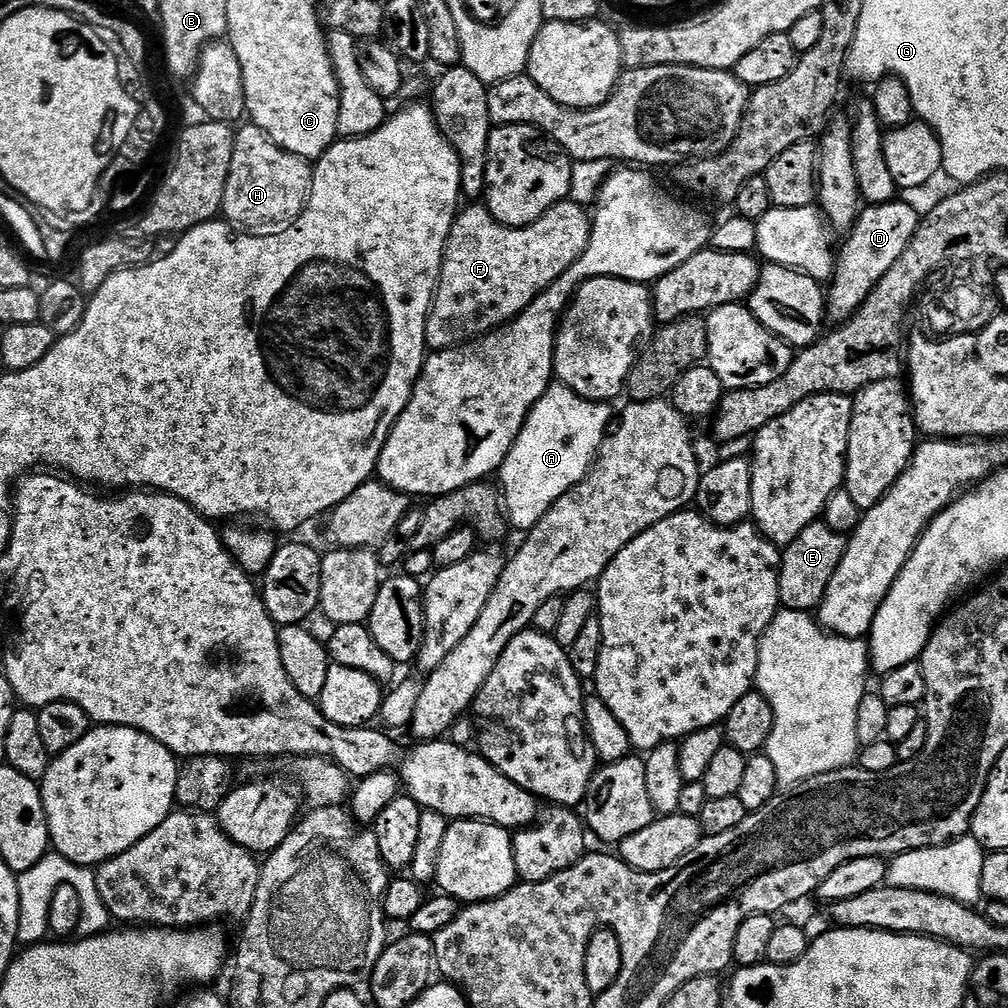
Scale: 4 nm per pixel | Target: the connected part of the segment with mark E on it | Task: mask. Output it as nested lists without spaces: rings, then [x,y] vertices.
[[[823,522],[806,526],[794,542],[783,549],[780,557],[780,602],[790,610],[811,613],[819,609],[826,586],[838,570],[838,562],[842,562],[842,554],[848,545],[847,539],[841,533],[830,530]]]

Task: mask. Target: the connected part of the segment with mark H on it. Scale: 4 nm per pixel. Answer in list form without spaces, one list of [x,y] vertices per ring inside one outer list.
[[[241,123],[235,133],[234,158],[230,162],[230,178],[226,178],[223,219],[253,236],[282,234],[282,230],[290,230],[308,204],[313,165],[278,146],[256,124]]]

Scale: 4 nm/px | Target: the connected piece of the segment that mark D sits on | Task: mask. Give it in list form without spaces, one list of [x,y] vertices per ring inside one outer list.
[[[897,198],[885,204],[870,204],[860,209],[855,224],[847,233],[848,241],[838,252],[836,269],[826,288],[826,312],[836,322],[843,322],[866,302],[866,298],[882,282],[886,270],[902,258],[902,250],[910,246],[910,238],[920,225],[921,213],[916,212],[912,204],[907,204],[903,198]]]

